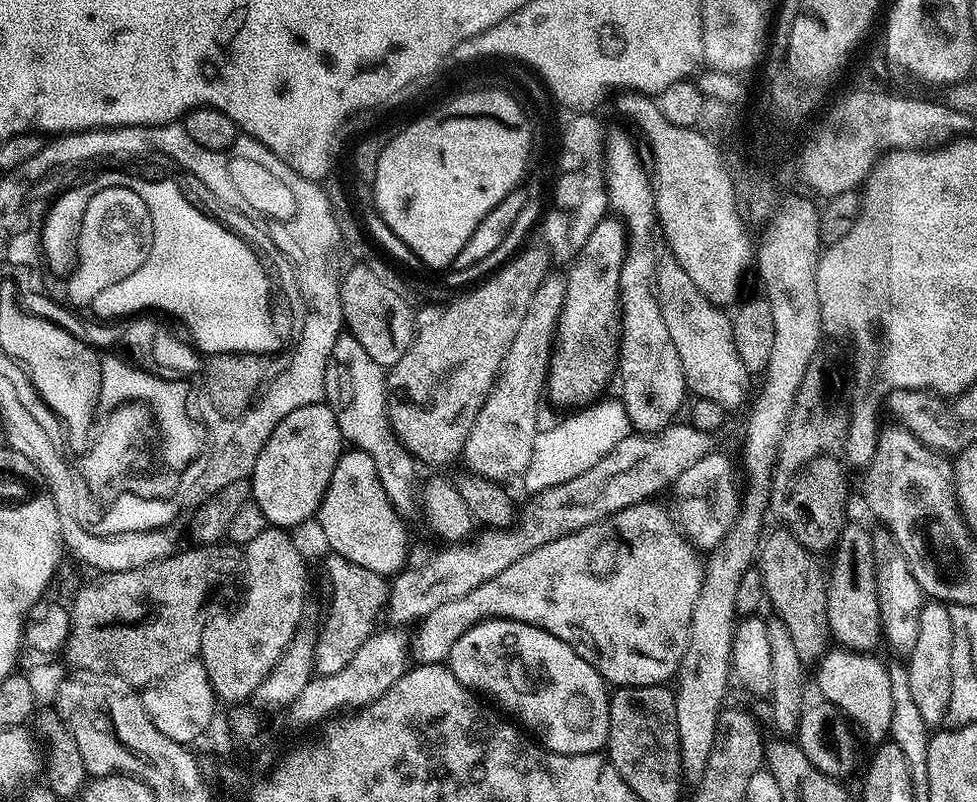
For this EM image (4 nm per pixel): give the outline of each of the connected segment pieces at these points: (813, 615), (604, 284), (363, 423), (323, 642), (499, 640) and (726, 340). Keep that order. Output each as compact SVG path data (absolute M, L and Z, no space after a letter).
M777 527L777 532L772 532L763 537L758 553L758 567L760 577L764 580L764 595L767 603L772 603L775 615L790 630L790 639L798 650L798 658L806 666L812 666L823 657L830 648L830 633L828 630L828 586L826 583L825 569L820 569L820 564L813 553L805 550L787 528Z
M606 218L590 230L590 238L567 265L565 300L556 322L555 341L549 358L546 396L564 410L579 410L595 404L605 395L604 387L613 383L620 359L620 271L626 255L626 229L619 219Z
M341 334L334 342L332 365L326 374L324 395L328 407L334 410L334 418L338 422L340 435L353 449L370 454L370 458L375 458L376 454L382 452L388 444L399 442L388 417L388 386L385 369L378 362L374 362L374 358L366 354L366 350L362 350L362 342L358 342L358 338L350 334Z
M335 554L329 555L328 576L332 579L332 609L324 620L324 629L319 629L316 637L316 672L320 676L338 674L350 658L377 631L376 624L385 615L388 606L389 581L366 570L354 562Z
M517 620L478 624L466 630L466 634L458 638L458 642L454 642L446 667L454 674L454 678L458 678L463 688L476 694L485 692L486 695L493 696L506 711L513 712L517 716L515 719L521 725L524 723L529 728L527 731L550 752L567 756L599 753L609 741L608 730L612 727L612 715L608 709L609 685L600 672L590 666L590 662L583 660L574 649L566 646L566 642L554 638L554 634L546 630Z
M667 250L657 251L656 273L652 285L656 288L656 301L662 310L662 322L670 330L674 350L678 350L680 365L684 371L684 383L702 400L718 402L725 410L740 408L749 403L748 379L750 373L742 364L738 350L735 349L735 338L729 313L723 307L710 303L694 286L690 274Z

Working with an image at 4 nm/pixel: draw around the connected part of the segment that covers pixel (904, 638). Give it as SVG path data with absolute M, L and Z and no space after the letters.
M876 526L871 529L872 549L874 550L874 570L878 590L878 610L880 611L880 630L883 639L897 652L897 657L907 658L918 643L918 614L922 614L926 597L918 578L910 574L910 566L887 528Z

